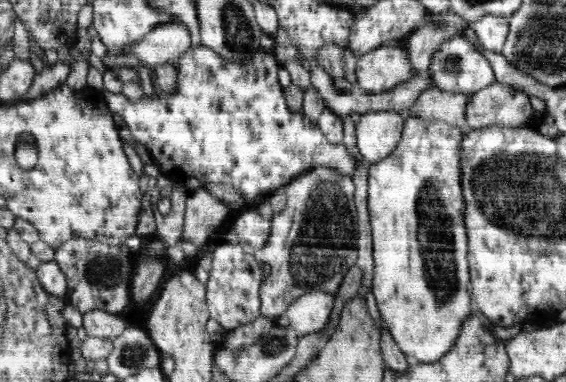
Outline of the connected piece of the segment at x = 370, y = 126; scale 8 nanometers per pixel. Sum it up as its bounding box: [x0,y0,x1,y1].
[355,111,405,164]

